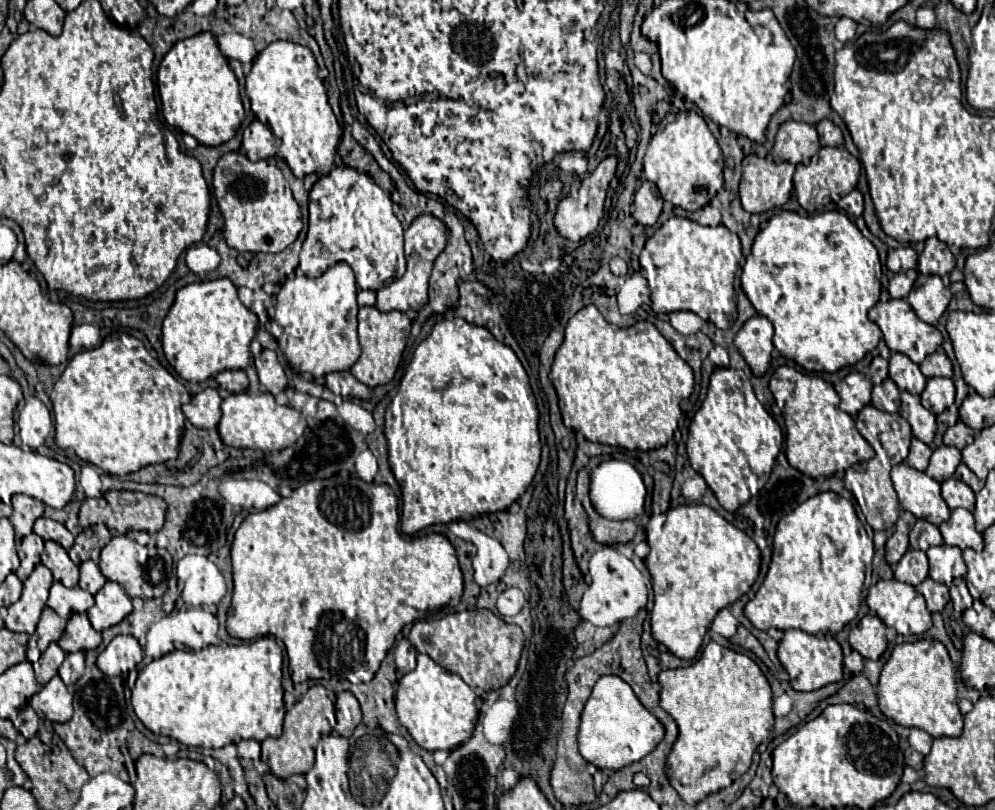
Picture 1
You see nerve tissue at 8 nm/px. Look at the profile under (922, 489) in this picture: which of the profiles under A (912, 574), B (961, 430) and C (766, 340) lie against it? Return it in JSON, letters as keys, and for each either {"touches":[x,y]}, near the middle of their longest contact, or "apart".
{"A":"apart","B":"apart","C":"apart"}

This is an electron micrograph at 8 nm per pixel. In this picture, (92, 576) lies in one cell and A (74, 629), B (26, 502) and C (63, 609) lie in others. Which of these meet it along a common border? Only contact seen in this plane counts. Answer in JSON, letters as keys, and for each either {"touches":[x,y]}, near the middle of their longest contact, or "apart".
{"A":"apart","B":"apart","C":{"touches":[84,590]}}

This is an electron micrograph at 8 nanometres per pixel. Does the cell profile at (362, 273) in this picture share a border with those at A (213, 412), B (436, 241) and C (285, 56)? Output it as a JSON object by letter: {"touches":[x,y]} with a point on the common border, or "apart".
{"A":"apart","B":{"touches":[405,265]},"C":{"touches":[328,172]}}

